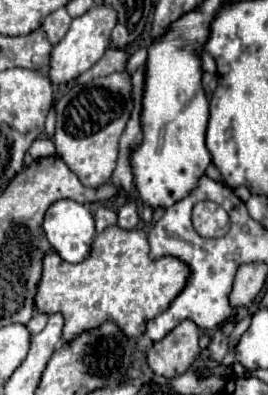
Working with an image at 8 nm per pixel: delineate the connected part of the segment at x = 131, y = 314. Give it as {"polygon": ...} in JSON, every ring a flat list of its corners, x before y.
{"polygon":[[110,226,96,236,84,262,70,264,58,258,56,252,48,252,42,264,34,308,42,314,60,312,64,316,62,338,66,344,104,322,114,322,128,338,138,340,146,330,146,322,170,306,178,290,186,286,190,274,190,268,178,258,164,256,156,262,150,260,146,234,142,230,120,230,118,226]]}

